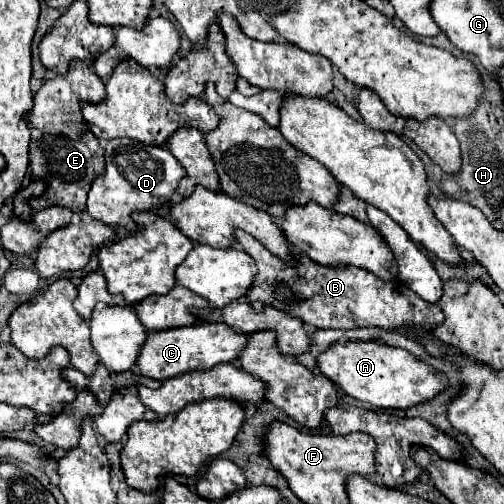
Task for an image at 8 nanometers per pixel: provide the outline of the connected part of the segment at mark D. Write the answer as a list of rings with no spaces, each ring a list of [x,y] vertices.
[[[129,138],[109,140],[105,144],[105,174],[97,176],[91,184],[87,212],[93,220],[99,220],[113,228],[121,226],[133,232],[137,230],[137,224],[129,214],[135,210],[153,210],[169,202],[183,176],[185,168],[173,158],[167,148],[137,144],[137,140]]]

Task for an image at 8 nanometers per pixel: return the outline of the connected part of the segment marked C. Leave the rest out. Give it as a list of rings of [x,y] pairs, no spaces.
[[[197,322],[191,326],[181,326],[177,330],[175,328],[157,330],[157,332],[149,332],[145,344],[141,346],[135,366],[147,378],[167,380],[189,370],[209,370],[215,364],[231,362],[239,356],[245,342],[247,342],[245,334],[235,332],[223,322]]]

